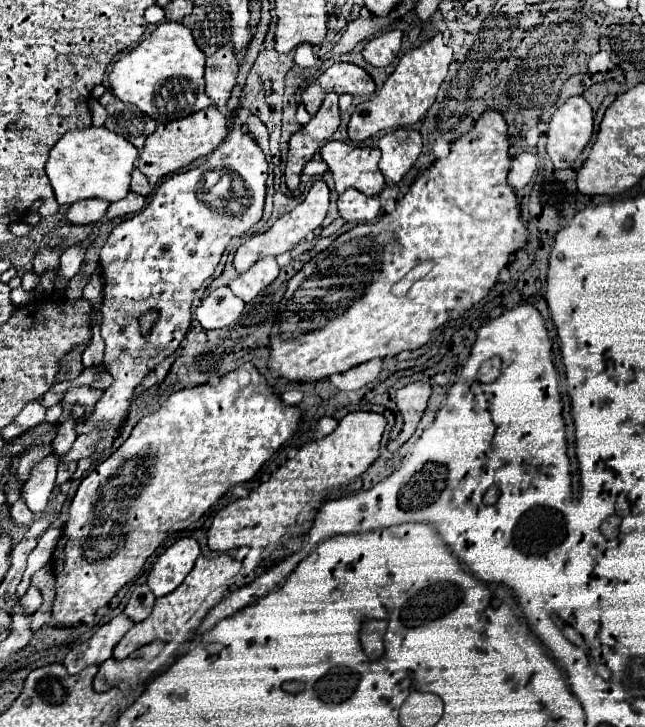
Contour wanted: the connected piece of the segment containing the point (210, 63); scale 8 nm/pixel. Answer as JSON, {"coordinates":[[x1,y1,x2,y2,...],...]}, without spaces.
{"coordinates":[[220,47,206,59,206,93,220,107,226,105,236,85,238,61,230,47]]}

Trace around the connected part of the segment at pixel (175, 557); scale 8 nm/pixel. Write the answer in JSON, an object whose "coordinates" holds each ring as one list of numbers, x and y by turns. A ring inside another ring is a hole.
{"coordinates":[[192,537,178,539,174,545,170,545,158,557,152,573,148,575,148,587,152,589,152,593,156,597,162,597,174,591,192,571,198,555,200,555,200,545]]}

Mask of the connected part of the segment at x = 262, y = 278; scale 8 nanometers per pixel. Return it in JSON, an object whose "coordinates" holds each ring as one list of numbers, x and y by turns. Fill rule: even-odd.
{"coordinates":[[264,257,264,259,256,261,246,273,238,275,230,283,230,289,242,301,252,301,258,293,262,293,278,277,278,271,280,271,280,267,278,267,276,259]]}

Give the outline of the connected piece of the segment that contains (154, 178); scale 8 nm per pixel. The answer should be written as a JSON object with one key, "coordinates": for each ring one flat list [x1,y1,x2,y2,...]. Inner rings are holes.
{"coordinates":[[216,107,196,111,194,115,188,115,184,119,176,119,170,123,158,123,156,131,146,139,146,145,138,159,138,169,148,177,150,185,156,185,164,175,170,175,190,165,198,157,212,153,224,141,226,133,228,133,226,117]]}

